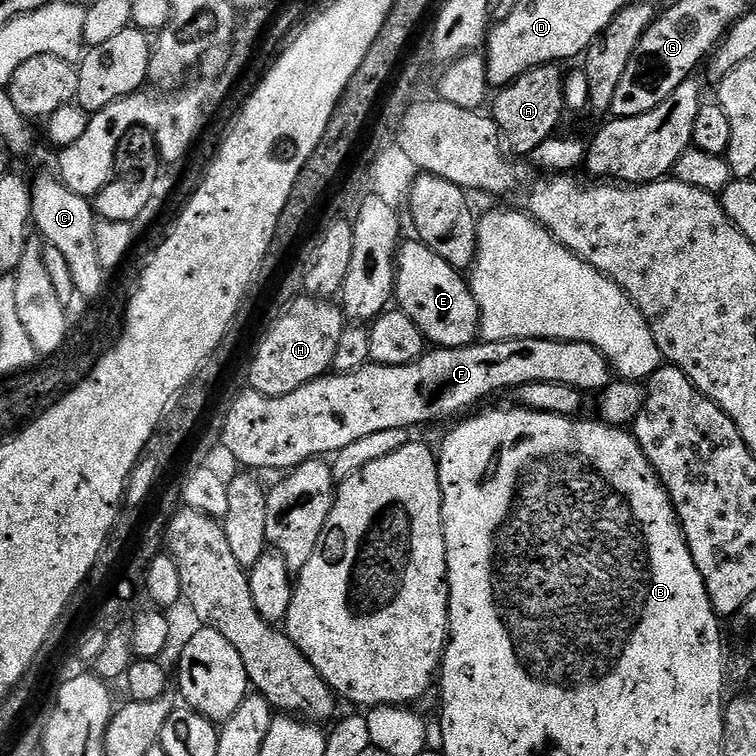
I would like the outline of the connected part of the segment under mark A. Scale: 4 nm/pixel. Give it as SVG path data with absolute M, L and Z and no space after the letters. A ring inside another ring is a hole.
M543 64L522 74L512 84L503 85L490 104L490 115L500 127L503 143L520 158L531 157L542 142L557 135L560 119L566 116L564 106L565 69L556 64ZM512 147L512 148L511 148ZM520 155L520 156L519 156Z

